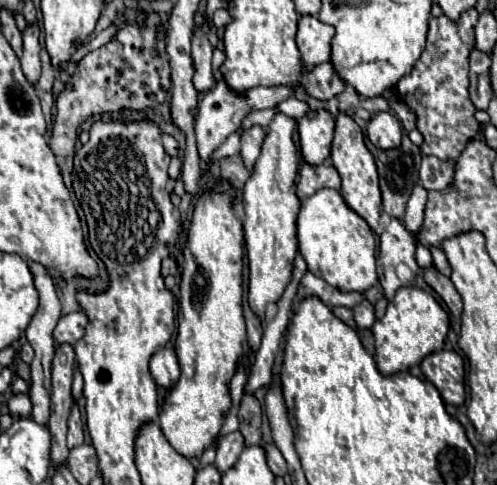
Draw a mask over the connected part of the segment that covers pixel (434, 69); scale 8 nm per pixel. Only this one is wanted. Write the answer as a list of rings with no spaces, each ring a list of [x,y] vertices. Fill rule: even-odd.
[[[475,8],[461,14],[459,22],[451,22],[447,16],[431,18],[427,32],[427,46],[421,58],[413,64],[411,72],[397,84],[399,96],[415,110],[417,130],[423,134],[421,154],[431,154],[441,160],[457,160],[465,144],[479,134],[479,122],[475,120],[475,108],[469,100],[469,52],[475,46],[473,26],[479,14]]]

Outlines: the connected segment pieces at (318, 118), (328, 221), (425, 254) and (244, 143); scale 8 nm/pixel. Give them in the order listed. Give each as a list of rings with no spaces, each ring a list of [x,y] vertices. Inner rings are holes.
[[[313,110],[299,120],[299,144],[307,164],[323,164],[331,154],[335,118],[329,110]]]
[[[321,188],[301,204],[297,218],[299,252],[311,274],[341,290],[365,292],[377,282],[375,234],[369,224],[347,206],[339,190]]]
[[[417,242],[417,254],[415,254],[415,258],[417,258],[417,264],[419,264],[423,270],[433,266],[433,256],[431,256],[431,252],[429,252],[425,246],[421,246],[419,242]]]
[[[255,124],[249,130],[241,132],[241,156],[243,156],[243,162],[245,162],[245,166],[249,170],[253,168],[253,164],[255,164],[255,160],[259,156],[263,136],[265,136],[265,130],[259,124]]]

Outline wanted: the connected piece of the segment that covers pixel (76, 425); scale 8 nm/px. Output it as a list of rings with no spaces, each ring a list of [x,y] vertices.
[[[73,402],[71,412],[69,412],[69,434],[67,434],[67,446],[75,448],[83,444],[83,424],[81,424],[81,414],[79,414],[79,406]]]

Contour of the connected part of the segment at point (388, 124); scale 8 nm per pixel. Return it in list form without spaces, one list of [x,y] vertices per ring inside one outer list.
[[[379,112],[369,120],[367,138],[377,148],[385,148],[385,150],[397,148],[397,146],[401,146],[401,136],[403,136],[403,128],[401,128],[401,122],[395,114]]]

